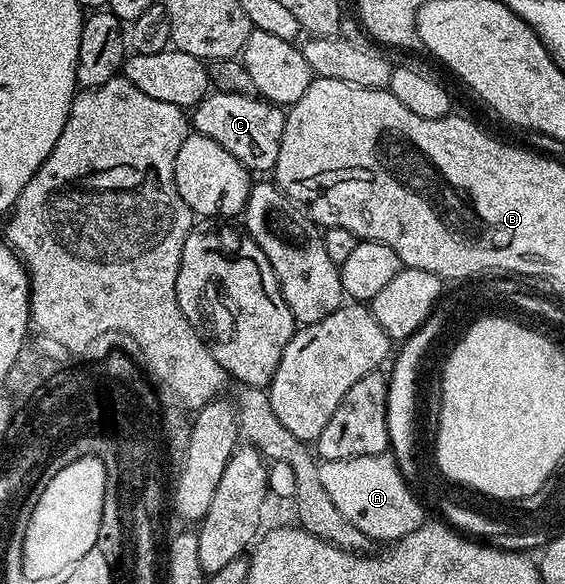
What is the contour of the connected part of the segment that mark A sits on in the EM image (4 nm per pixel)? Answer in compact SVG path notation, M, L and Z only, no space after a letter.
M390 453L372 457L351 459L327 459L319 462L320 481L328 489L328 497L336 501L336 509L344 513L356 529L360 529L372 541L393 541L412 533L424 521L423 504L410 492L411 484L403 477L397 461Z

